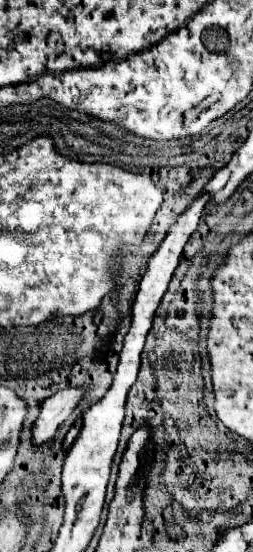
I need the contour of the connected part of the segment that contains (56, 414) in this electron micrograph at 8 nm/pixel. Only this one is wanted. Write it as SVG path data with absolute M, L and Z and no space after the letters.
M69 386L65 390L59 390L51 398L47 398L41 406L41 414L33 426L33 442L45 444L51 442L59 424L73 412L73 408L83 400L87 394L87 388L83 386Z

